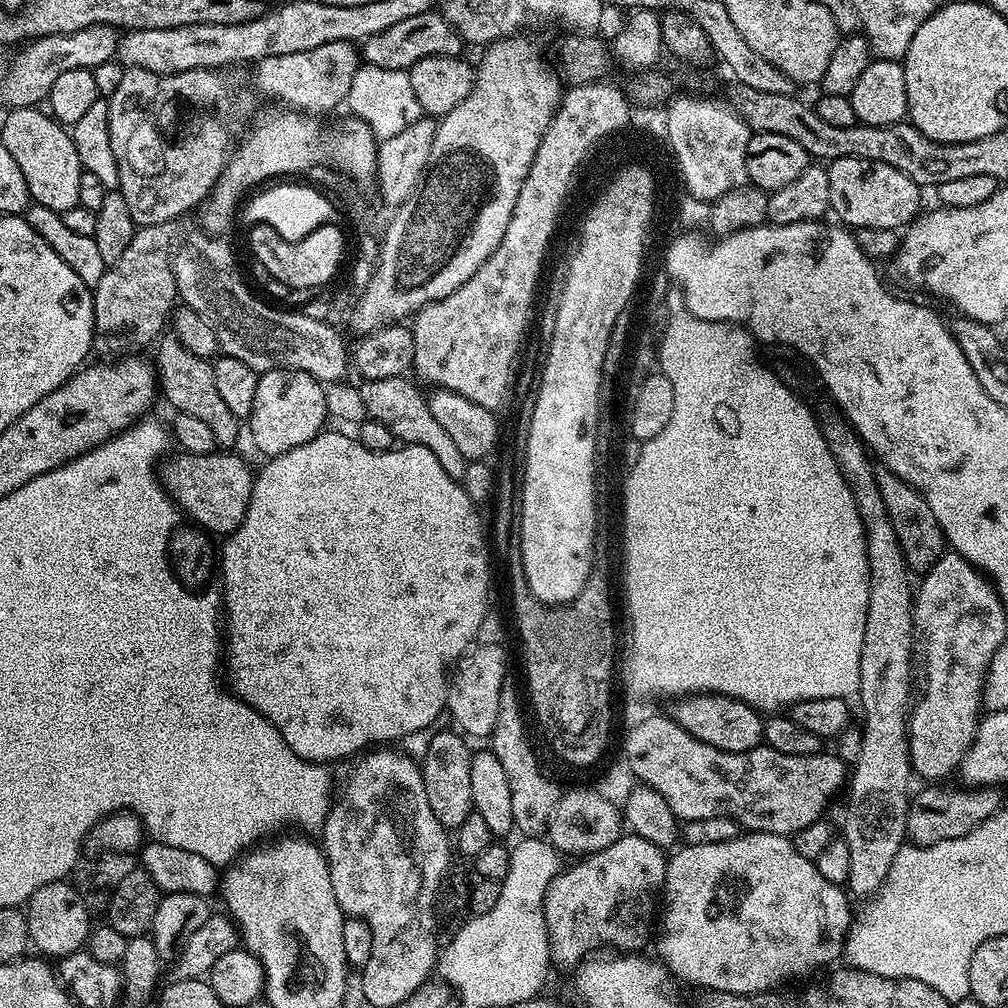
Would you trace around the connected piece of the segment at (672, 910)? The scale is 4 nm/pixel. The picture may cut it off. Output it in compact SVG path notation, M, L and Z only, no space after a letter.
M750 832L734 837L730 842L714 842L711 846L690 846L684 844L681 852L667 857L664 865L664 887L662 889L662 916L664 912L664 933L655 941L659 959L665 968L672 973L677 981L685 980L688 984L697 984L700 990L714 992L733 992L739 996L753 996L759 992L770 992L779 989L787 980L796 980L815 968L827 969L841 959L844 951L844 942L848 938L848 930L854 923L854 911L848 905L850 896L841 885L826 882L822 874L818 874L815 863L802 854L792 845L791 839L769 832Z

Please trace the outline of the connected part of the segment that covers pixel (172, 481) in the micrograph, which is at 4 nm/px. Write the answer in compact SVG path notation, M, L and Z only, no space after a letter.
M180 450L177 453L177 456L169 455L158 468L160 481L168 495L185 517L192 516L193 525L199 526L205 533L217 532L220 538L229 537L246 518L252 494L254 468L242 457L235 456L232 450L220 450L210 454Z

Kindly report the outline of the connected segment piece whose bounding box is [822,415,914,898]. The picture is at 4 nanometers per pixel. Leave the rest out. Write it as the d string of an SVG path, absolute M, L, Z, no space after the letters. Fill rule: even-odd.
M836 416L823 421L822 431L836 465L844 473L844 483L856 500L856 509L864 524L864 540L868 543L868 605L866 626L862 630L858 689L860 708L864 711L864 733L860 736L856 765L850 768L850 783L846 788L848 813L844 816L842 838L846 846L850 846L847 891L853 897L871 898L879 892L886 874L890 874L894 854L904 847L908 834L908 779L914 776L908 756L908 717L914 696L914 580L912 584L913 577L894 534L886 502L882 502L873 457L851 424ZM886 524L891 526L884 528Z

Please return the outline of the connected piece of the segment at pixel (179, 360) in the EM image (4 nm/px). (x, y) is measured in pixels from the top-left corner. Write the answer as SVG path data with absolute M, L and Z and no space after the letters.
M172 334L165 335L155 348L154 367L158 388L162 396L168 399L172 410L194 414L194 418L199 418L200 421L206 422L206 426L210 426L217 445L232 446L240 436L242 420L226 407L226 401L219 396L211 363L203 356L190 354L190 350L186 350L186 346L182 346L182 342L178 342Z

